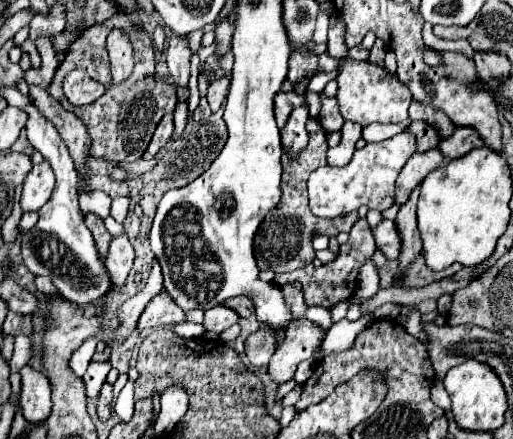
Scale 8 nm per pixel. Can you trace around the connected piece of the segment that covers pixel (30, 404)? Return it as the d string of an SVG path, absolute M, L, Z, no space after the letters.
M31 366L21 368L21 406L23 416L31 422L41 422L51 412L51 386L45 374L33 370Z

